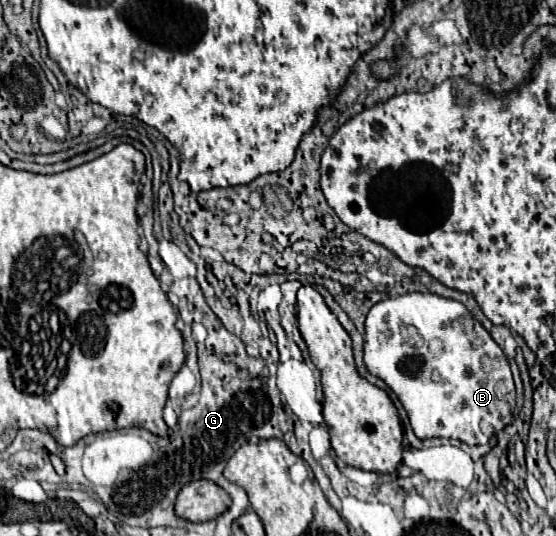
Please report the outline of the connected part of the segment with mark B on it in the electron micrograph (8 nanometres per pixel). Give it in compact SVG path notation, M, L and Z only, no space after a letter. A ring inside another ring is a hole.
M411 292L377 302L365 322L365 366L399 398L417 438L455 438L465 444L487 444L513 416L515 384L509 362L491 334L473 318L465 304L437 294Z

